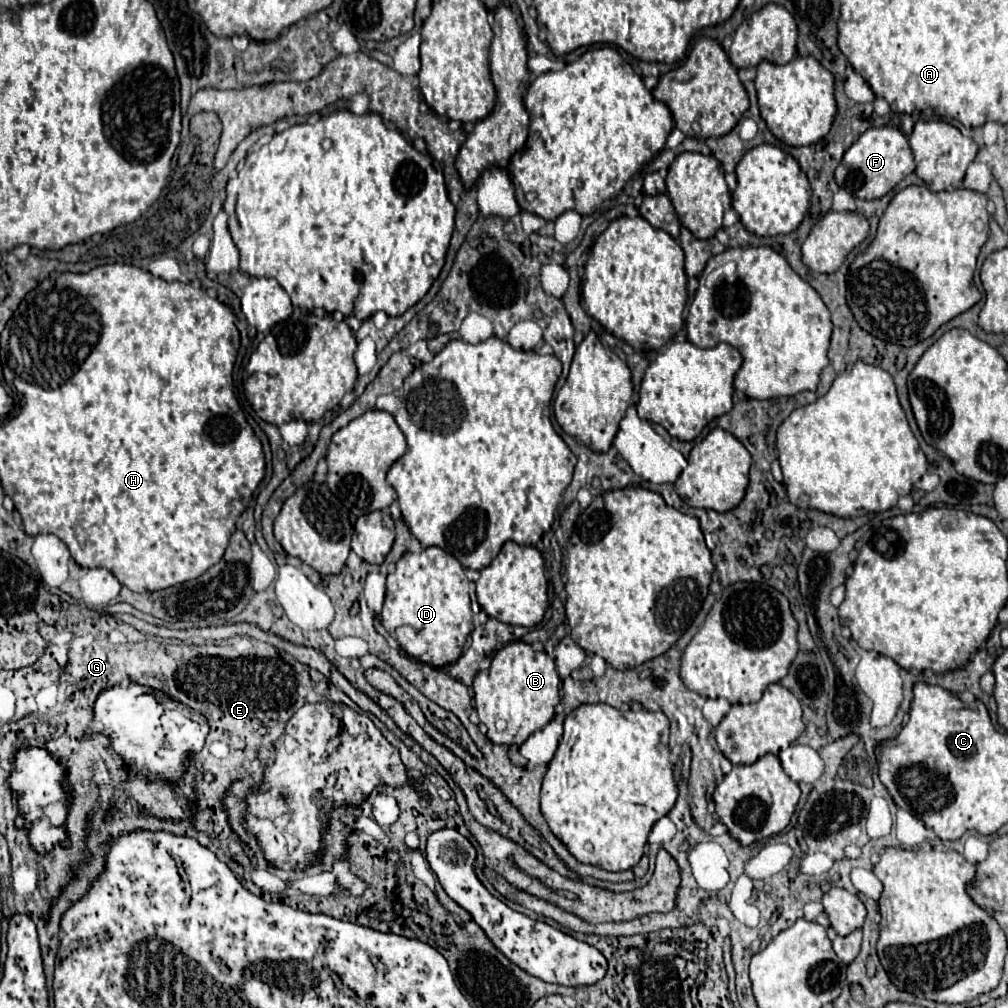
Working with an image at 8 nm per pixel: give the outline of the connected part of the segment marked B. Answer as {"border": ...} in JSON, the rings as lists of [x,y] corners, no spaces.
{"border":[[[522,640],[510,642],[496,652],[488,670],[474,678],[474,708],[480,722],[488,728],[488,738],[494,744],[522,744],[532,732],[544,728],[552,716],[554,706],[560,702],[558,672],[555,662],[546,652],[536,652]]]}

